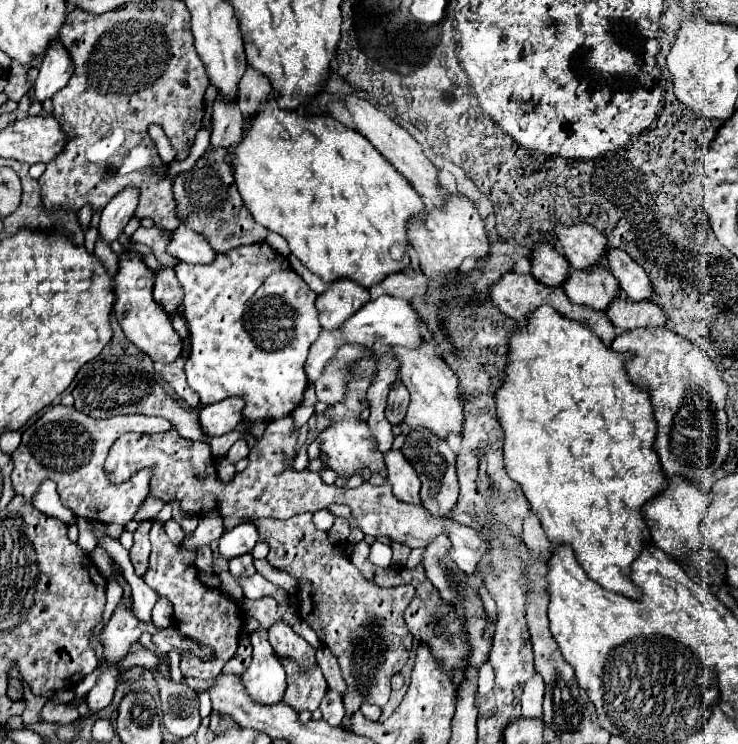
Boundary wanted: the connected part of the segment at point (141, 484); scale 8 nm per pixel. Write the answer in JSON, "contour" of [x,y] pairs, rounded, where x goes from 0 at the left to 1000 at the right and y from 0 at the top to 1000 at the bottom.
{"contour":[[[73,544],[68,547],[46,571],[41,571],[38,577],[33,577],[30,582],[30,595],[27,601],[16,609],[19,617],[19,633],[16,633],[16,649],[24,665],[33,668],[35,676],[43,676],[46,663],[51,660],[51,655],[62,647],[70,644],[79,652],[79,665],[81,673],[98,684],[103,690],[103,695],[114,695],[119,700],[127,703],[160,703],[160,706],[171,706],[184,684],[190,681],[190,676],[195,673],[195,668],[201,665],[201,649],[206,641],[206,628],[201,630],[190,630],[184,633],[184,638],[179,638],[173,647],[168,649],[149,649],[146,638],[141,633],[141,620],[146,612],[146,603],[152,601],[152,595],[168,585],[168,582],[217,582],[217,579],[228,579],[233,571],[222,563],[222,560],[201,560],[201,558],[165,558],[165,560],[149,560],[149,563],[125,563],[108,552],[103,552],[100,547],[87,547],[87,544]]]}

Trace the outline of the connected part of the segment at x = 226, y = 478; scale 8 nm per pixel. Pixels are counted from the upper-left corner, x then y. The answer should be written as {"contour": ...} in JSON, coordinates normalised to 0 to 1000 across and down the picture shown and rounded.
{"contour":[[[298,620],[295,622],[295,644],[301,647],[301,649],[312,649],[314,647],[314,641],[317,641],[317,636],[320,636],[320,630],[317,630],[317,625],[312,625],[309,620]]]}

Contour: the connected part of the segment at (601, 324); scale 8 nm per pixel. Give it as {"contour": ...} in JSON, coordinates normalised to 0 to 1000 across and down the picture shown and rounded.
{"contour":[[[699,364],[683,367],[683,370],[678,372],[678,378],[672,378],[672,380],[664,383],[661,397],[664,397],[667,410],[669,410],[672,415],[678,415],[683,423],[688,423],[688,426],[694,426],[694,429],[699,429],[699,431],[710,431],[710,429],[715,426],[715,421],[718,421],[721,415],[732,413],[732,410],[748,410],[753,418],[762,418],[762,423],[767,423],[767,426],[772,426],[772,429],[780,429],[780,431],[797,434],[797,437],[816,453],[816,458],[818,458],[821,464],[827,464],[827,458],[835,453],[832,440],[829,440],[829,434],[824,431],[824,426],[821,426],[818,421],[813,421],[813,418],[808,418],[808,415],[802,415],[802,413],[791,413],[791,410],[775,407],[775,405],[764,397],[764,391],[759,391],[759,386],[740,386],[740,383],[734,383],[732,378],[726,378],[721,370],[705,370],[705,367],[699,367]]]}

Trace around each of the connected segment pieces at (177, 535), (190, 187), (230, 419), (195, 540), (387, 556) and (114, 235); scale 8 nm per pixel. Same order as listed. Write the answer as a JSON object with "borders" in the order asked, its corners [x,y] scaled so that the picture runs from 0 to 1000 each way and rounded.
{"borders":[[[[228,698],[228,700],[222,703],[222,714],[225,714],[225,719],[233,724],[233,730],[238,730],[238,733],[241,733],[241,730],[249,724],[249,719],[252,719],[249,711],[247,711],[236,698]]],[[[282,200],[279,208],[274,208],[257,230],[241,233],[233,246],[238,286],[244,289],[247,302],[271,310],[271,316],[276,316],[276,321],[293,340],[304,340],[333,327],[352,327],[363,316],[363,310],[350,302],[336,286],[336,281],[328,276],[325,259],[317,249],[314,224],[306,211],[306,200]]],[[[304,536],[271,550],[271,577],[282,587],[295,587],[314,579],[325,569],[325,536]]],[[[287,684],[279,692],[271,695],[271,703],[268,703],[266,714],[260,719],[255,719],[244,730],[244,735],[249,735],[249,738],[271,738],[271,735],[285,733],[287,727],[298,724],[301,716],[304,716],[304,695],[298,692],[295,684]]],[[[509,727],[501,741],[501,754],[512,762],[526,762],[531,754],[531,738],[526,733],[518,733],[515,727]]],[[[171,254],[163,262],[157,262],[138,284],[136,308],[133,308],[136,321],[144,324],[146,329],[152,324],[160,324],[160,319],[165,316],[176,292],[182,289],[182,281],[184,281],[184,257]]]]}

